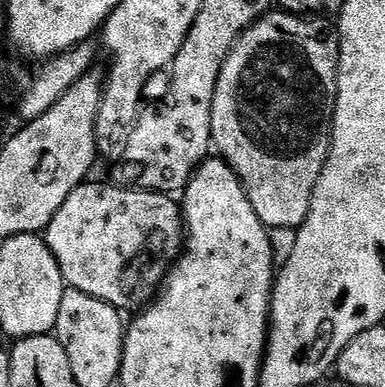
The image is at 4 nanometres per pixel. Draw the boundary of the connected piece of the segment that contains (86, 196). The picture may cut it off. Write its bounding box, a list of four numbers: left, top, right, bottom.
[46,182,186,312]

